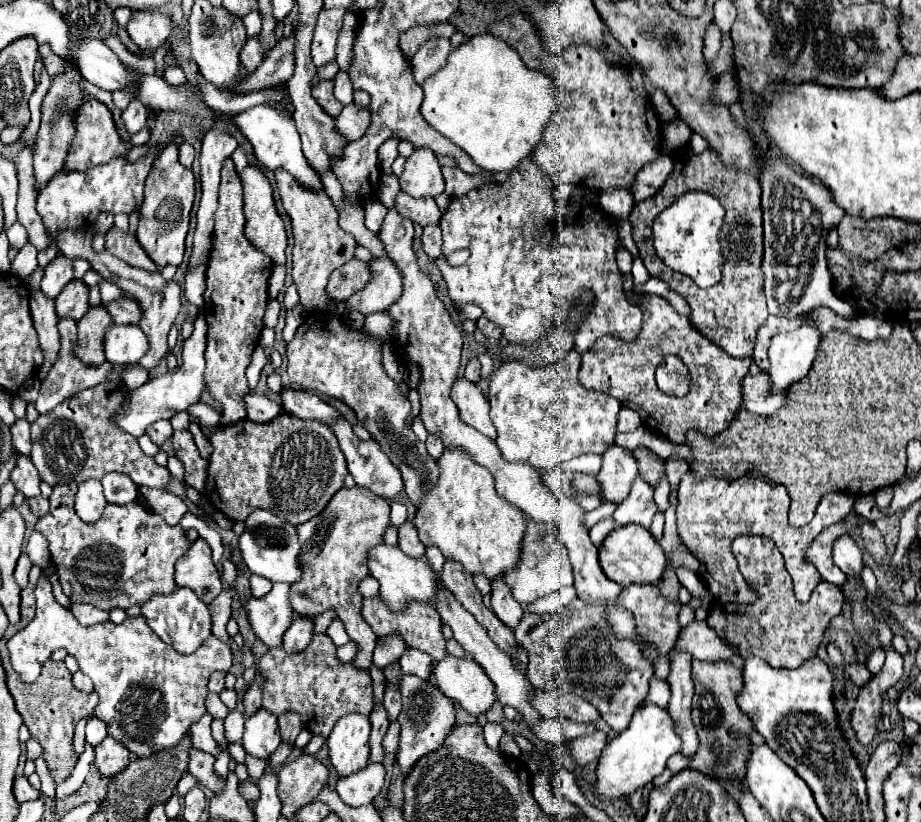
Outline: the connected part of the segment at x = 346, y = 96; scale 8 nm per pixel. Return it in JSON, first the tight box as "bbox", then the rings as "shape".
{"bbox":[334,71,354,105],"shape":[[[340,71],[334,79],[334,95],[336,99],[342,103],[342,105],[350,105],[352,103],[352,95],[354,95],[354,89],[350,85],[350,79],[344,71]]]}

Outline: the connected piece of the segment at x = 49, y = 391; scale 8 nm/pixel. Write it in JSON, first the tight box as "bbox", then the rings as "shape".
{"bbox":[36,319,112,415],"shape":[[[62,319],[58,323],[58,331],[60,331],[60,337],[62,337],[62,351],[60,351],[60,357],[58,361],[54,363],[54,367],[50,369],[48,377],[42,381],[42,387],[40,387],[40,397],[36,399],[36,409],[40,415],[52,411],[56,405],[60,405],[60,401],[66,401],[68,397],[76,395],[78,391],[84,391],[84,389],[90,389],[98,383],[104,383],[108,381],[108,373],[112,371],[112,365],[110,363],[104,363],[100,367],[86,367],[84,363],[80,363],[74,355],[72,355],[72,349],[76,345],[76,321],[72,319]]]}

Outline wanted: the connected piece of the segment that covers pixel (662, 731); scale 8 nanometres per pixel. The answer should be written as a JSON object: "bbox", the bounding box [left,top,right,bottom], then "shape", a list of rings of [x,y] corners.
{"bbox":[592,705,680,803],"shape":[[[646,705],[638,709],[626,731],[616,735],[610,745],[604,747],[600,755],[598,767],[594,771],[596,779],[592,783],[594,797],[602,803],[616,801],[632,795],[636,789],[650,783],[656,775],[666,769],[666,761],[670,755],[680,751],[680,737],[674,731],[674,721],[668,715],[668,709],[660,709],[658,705]]]}

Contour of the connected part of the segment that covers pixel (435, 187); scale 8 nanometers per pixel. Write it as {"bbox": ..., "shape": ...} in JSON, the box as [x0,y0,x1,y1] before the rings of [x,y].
{"bbox":[400,149,444,197],"shape":[[[416,149],[400,175],[400,189],[410,197],[436,197],[444,191],[444,179],[436,155],[430,149]]]}

